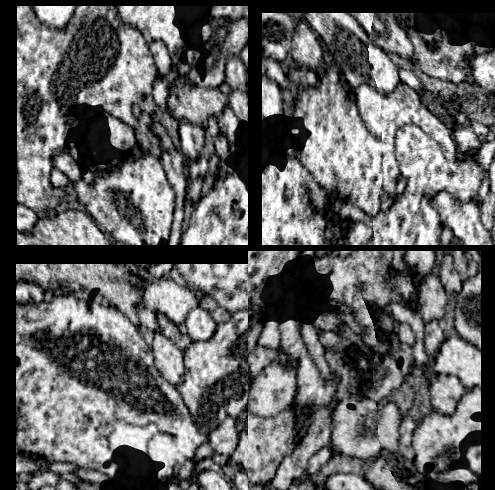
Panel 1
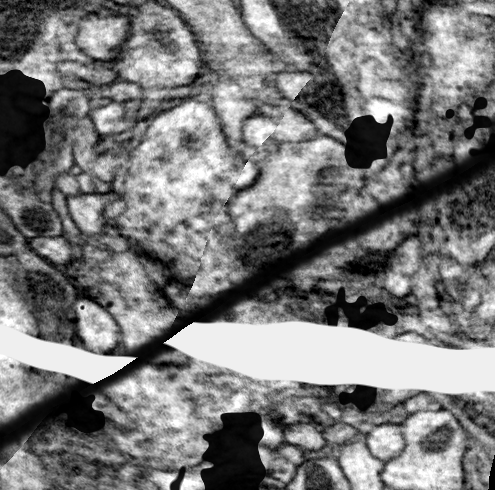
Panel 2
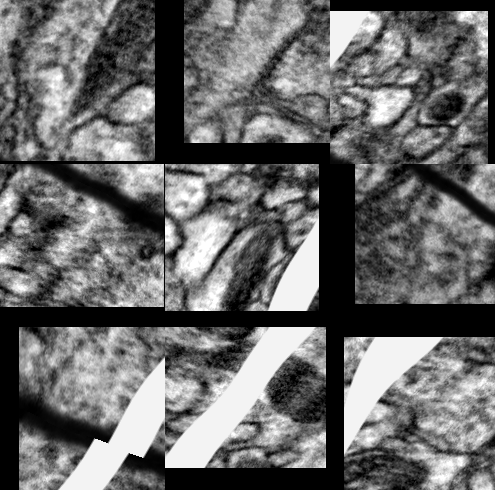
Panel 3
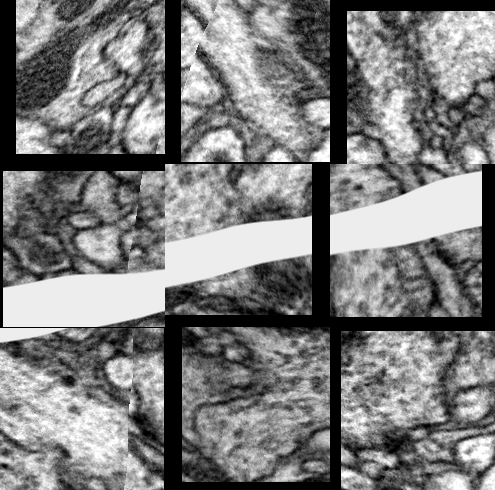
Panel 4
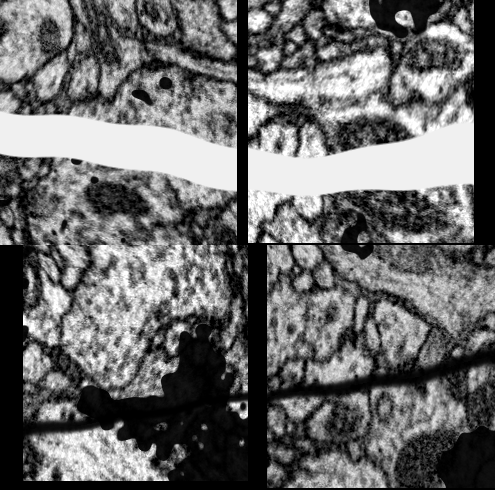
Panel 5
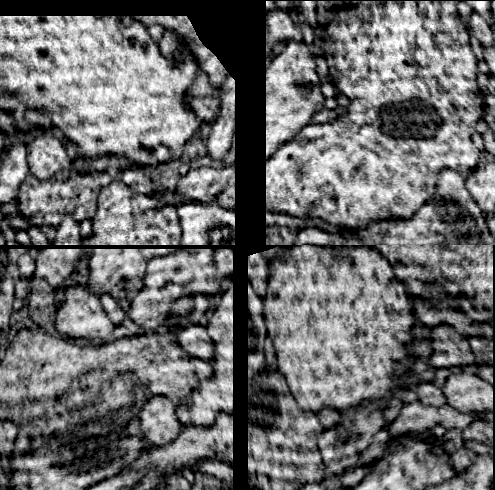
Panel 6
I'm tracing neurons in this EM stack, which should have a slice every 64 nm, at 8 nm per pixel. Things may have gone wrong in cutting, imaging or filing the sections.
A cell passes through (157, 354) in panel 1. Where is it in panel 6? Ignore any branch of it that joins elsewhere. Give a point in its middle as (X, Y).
(163, 427)

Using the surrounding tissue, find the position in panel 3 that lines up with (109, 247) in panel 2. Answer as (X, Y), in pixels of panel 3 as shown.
(359, 136)

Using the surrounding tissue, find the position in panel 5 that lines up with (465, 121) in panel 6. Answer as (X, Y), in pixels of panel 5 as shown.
(50, 188)

